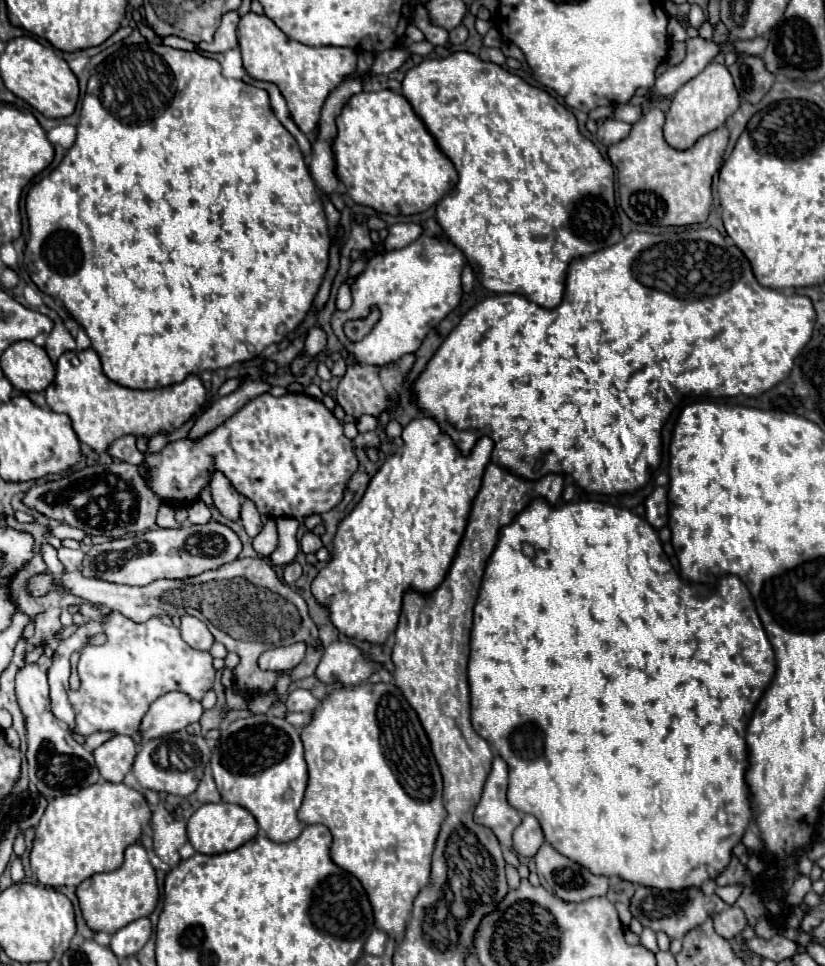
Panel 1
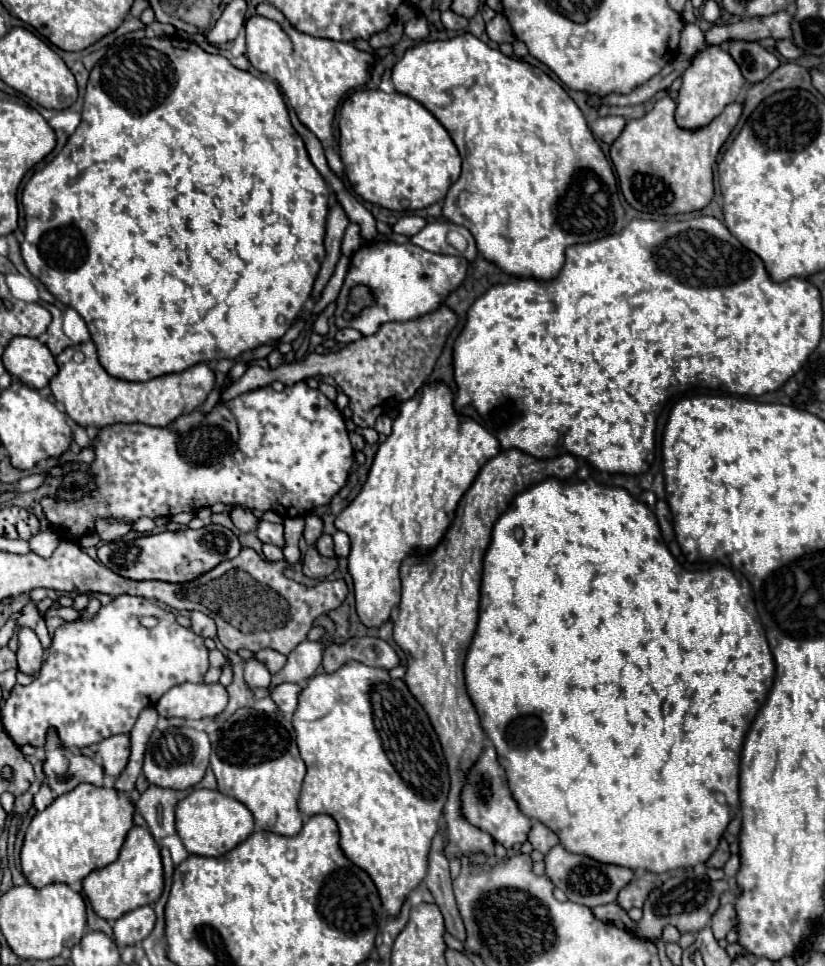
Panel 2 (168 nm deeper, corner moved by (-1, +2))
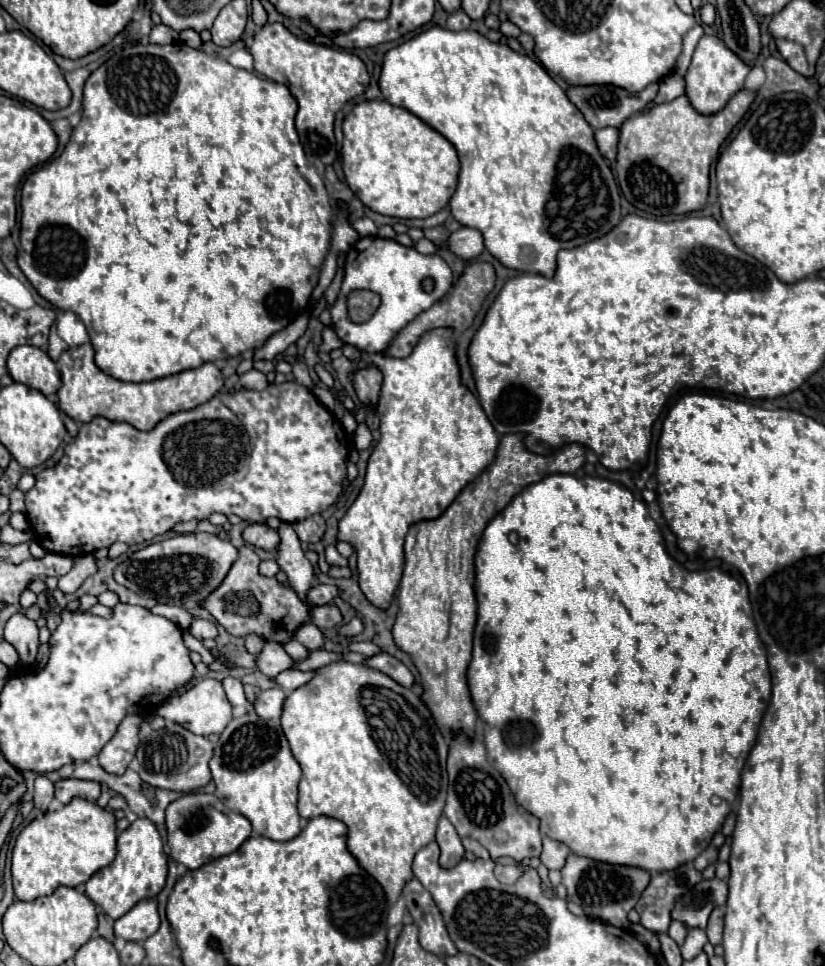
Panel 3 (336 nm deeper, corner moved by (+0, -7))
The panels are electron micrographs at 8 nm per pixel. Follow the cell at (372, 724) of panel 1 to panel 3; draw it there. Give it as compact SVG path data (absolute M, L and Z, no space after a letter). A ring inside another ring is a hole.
M334 661L328 663L324 667L320 667L314 677L290 691L284 699L284 709L282 709L282 731L290 743L292 755L294 759L300 763L302 767L302 779L300 779L300 789L298 789L298 813L306 819L312 819L316 815L328 815L334 819L340 819L342 823L346 823L348 827L348 849L350 853L358 859L358 863L382 885L382 889L386 891L388 903L396 903L396 899L402 893L402 887L414 877L412 875L412 859L414 855L426 847L430 841L434 841L436 835L436 823L442 815L444 809L444 801L446 801L446 789L448 789L448 773L446 773L446 755L448 755L448 741L442 735L440 727L436 725L430 709L426 707L426 703L420 699L420 695L416 695L412 689L406 689L402 685L398 685L394 679L390 679L388 675L370 669L366 665L354 665L350 661Z

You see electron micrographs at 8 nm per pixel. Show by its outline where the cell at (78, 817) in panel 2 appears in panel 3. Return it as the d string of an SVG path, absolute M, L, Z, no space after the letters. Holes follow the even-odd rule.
M72 799L64 809L46 813L40 819L34 819L30 825L22 829L22 833L16 839L14 851L12 851L12 885L14 895L20 901L34 901L38 897L52 895L58 887L78 887L90 879L98 869L108 867L114 861L116 855L116 819L110 811L98 807L96 803L90 803L86 799Z

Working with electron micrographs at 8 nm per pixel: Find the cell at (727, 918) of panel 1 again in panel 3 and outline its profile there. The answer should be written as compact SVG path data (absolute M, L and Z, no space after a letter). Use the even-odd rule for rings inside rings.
M714 907L710 921L708 921L708 927L706 927L706 935L708 935L708 941L712 945L722 943L722 929L724 929L724 909Z

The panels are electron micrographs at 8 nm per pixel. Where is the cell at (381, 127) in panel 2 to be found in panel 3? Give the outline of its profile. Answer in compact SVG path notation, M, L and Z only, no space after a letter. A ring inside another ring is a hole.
M362 101L344 117L342 169L348 187L376 213L414 219L444 209L456 191L460 161L456 149L416 115L388 101Z

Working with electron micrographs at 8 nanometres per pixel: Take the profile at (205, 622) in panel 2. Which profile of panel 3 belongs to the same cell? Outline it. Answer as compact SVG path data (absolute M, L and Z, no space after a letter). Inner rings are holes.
M196 619L192 625L190 625L190 633L196 637L196 639L216 639L218 637L218 629L216 629L216 623L214 621L208 621L208 619Z

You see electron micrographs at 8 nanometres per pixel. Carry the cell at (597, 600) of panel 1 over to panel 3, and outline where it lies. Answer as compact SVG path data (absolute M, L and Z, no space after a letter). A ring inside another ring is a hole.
M554 473L546 475L538 483L532 483L524 487L484 529L480 543L476 547L474 557L476 567L476 581L474 581L474 593L478 601L478 621L474 629L474 651L468 667L468 687L472 693L474 707L484 721L484 743L488 753L488 763L506 779L508 787L512 789L518 805L522 805L528 813L536 815L540 819L542 835L548 835L550 839L558 839L560 843L566 843L576 855L586 855L590 859L602 859L606 863L618 863L618 865L632 865L632 867L646 867L646 871L670 871L670 867L678 867L678 863L694 861L696 855L700 855L706 845L710 843L714 831L720 829L722 821L732 809L732 803L738 797L740 789L740 773L746 763L746 757L756 741L758 725L762 721L762 715L770 701L770 675L768 675L768 661L766 661L766 649L758 637L756 625L752 621L752 607L748 599L748 589L745 581L735 578L731 574L718 568L686 571L678 561L674 561L664 547L664 539L660 533L660 527L650 517L650 511L644 501L638 501L626 487L608 481L608 479L594 479L594 477L576 477L570 473Z

